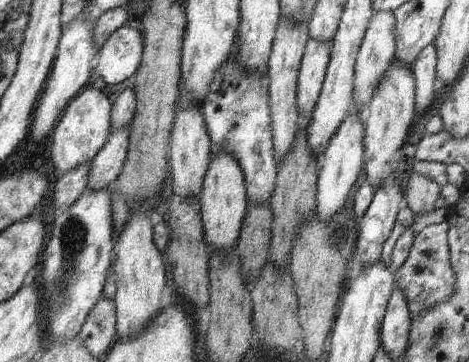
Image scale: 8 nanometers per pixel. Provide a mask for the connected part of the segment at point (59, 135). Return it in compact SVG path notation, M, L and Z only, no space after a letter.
M83 89L72 101L67 103L62 117L51 131L51 161L55 163L58 175L67 174L73 169L89 164L105 146L110 136L110 115L112 104L99 89Z

